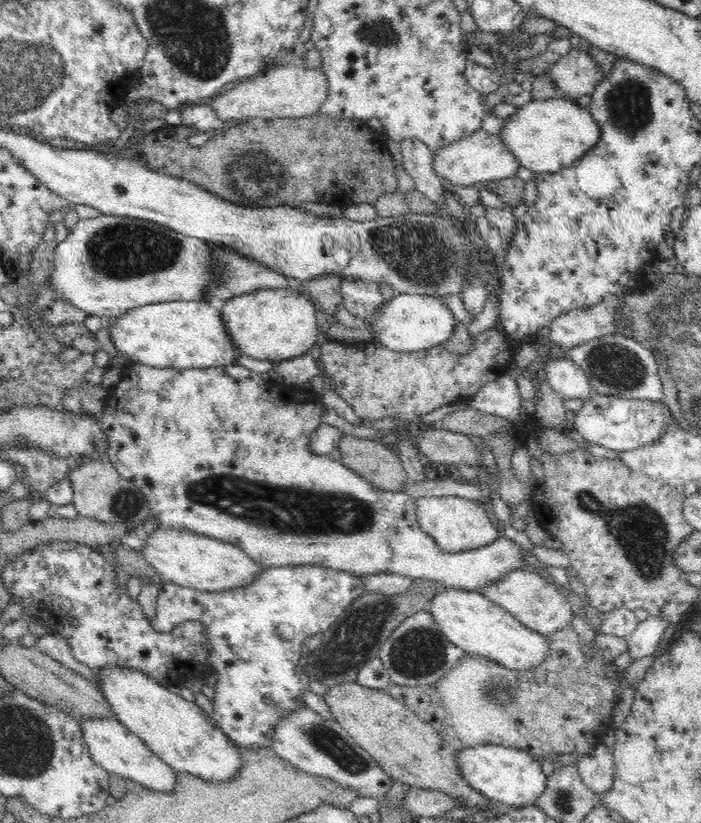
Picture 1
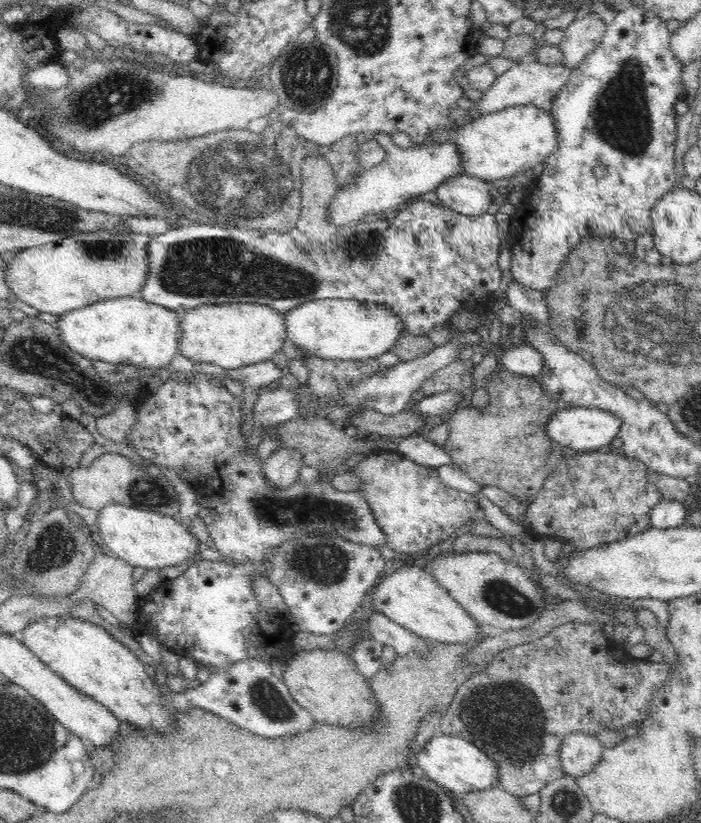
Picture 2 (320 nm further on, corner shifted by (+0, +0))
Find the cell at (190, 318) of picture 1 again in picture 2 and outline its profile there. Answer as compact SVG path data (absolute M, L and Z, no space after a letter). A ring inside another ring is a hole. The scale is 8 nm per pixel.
M116 297L59 314L59 320L53 325L59 339L84 358L157 369L168 365L179 353L180 318L169 308L146 302L143 298Z

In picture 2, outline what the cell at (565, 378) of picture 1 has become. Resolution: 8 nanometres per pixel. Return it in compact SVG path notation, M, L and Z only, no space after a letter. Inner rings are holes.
M522 344L512 348L504 346L499 350L498 364L512 373L539 378L543 356L530 345Z

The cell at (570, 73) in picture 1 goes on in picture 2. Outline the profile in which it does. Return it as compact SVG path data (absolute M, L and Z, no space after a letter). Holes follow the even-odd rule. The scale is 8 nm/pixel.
M597 12L580 13L564 29L565 36L560 42L562 63L574 70L603 39L607 24Z

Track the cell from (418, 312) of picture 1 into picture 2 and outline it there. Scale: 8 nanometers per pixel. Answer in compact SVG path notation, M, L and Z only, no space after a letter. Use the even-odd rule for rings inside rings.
M329 298L303 302L283 313L288 340L303 348L306 356L317 356L326 360L360 360L361 358L375 358L391 350L391 346L404 335L403 322L397 314L383 304L373 302L358 302L341 298Z

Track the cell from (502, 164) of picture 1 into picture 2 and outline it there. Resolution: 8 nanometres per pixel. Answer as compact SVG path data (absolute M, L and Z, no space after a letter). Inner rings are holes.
M374 134L370 137L385 149L387 158L376 169L364 172L356 183L337 189L332 202L328 204L327 221L334 226L346 226L354 220L372 219L372 216L380 218L389 210L399 210L426 192L435 191L452 176L464 175L462 155L452 140L442 145L416 145L402 149L394 145L391 135Z

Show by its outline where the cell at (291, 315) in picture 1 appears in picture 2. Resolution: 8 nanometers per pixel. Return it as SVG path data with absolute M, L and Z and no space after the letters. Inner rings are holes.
M251 302L198 305L180 319L179 353L193 363L208 362L225 369L270 360L287 337L282 312Z

